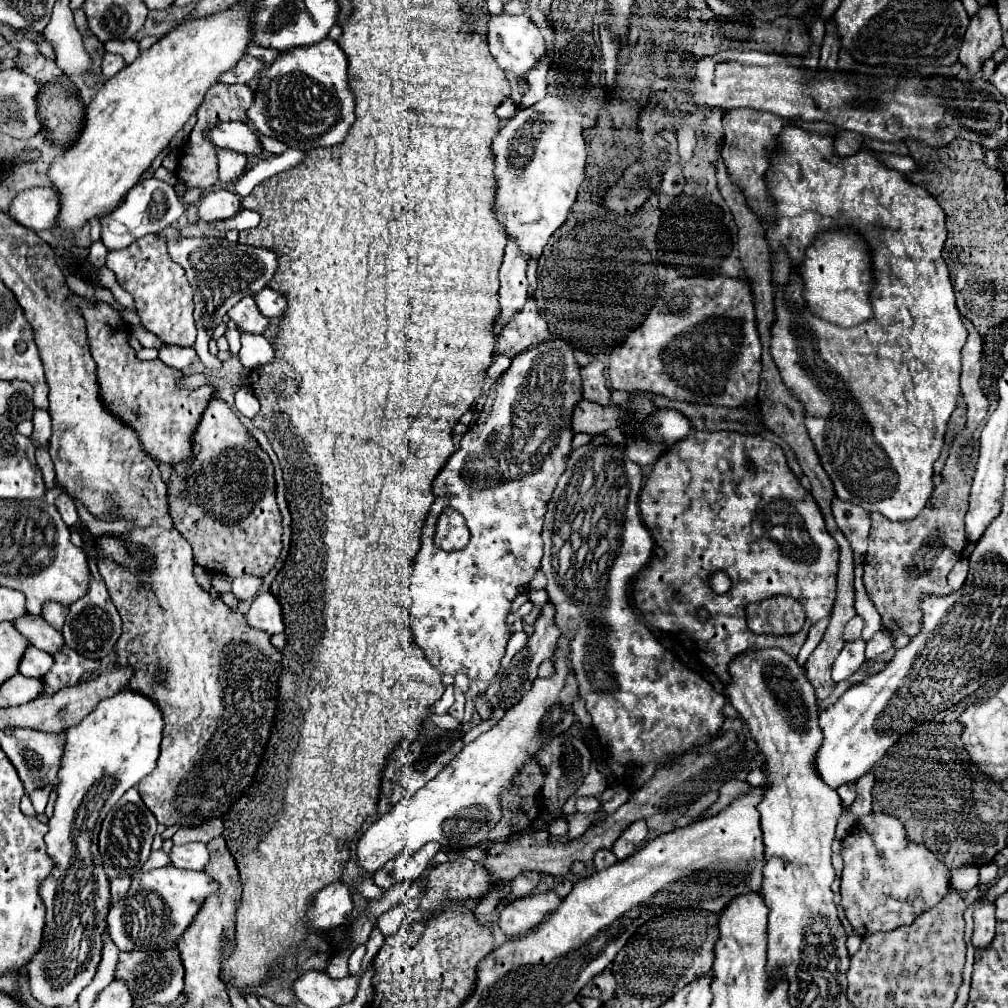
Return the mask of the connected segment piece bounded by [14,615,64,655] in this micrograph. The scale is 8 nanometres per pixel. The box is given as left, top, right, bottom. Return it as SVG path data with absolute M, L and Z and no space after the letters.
M26 615L26 617L16 619L14 625L20 629L20 633L24 637L28 637L28 641L34 647L38 647L50 655L58 653L64 647L64 635L60 631L56 631L52 625L48 625L44 619L36 621Z

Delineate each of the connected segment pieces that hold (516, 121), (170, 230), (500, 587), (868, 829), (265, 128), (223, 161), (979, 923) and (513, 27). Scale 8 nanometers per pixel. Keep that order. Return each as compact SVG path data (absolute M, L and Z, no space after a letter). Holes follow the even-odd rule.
M546 95L542 101L530 107L528 113L522 109L508 119L508 123L500 129L494 141L496 155L496 179L498 179L498 197L496 197L496 213L506 227L506 233L520 241L520 249L528 251L530 259L538 259L542 255L544 245L550 235L566 221L566 215L576 201L576 191L584 181L584 165L586 165L586 149L584 149L584 113L576 109L576 101L572 97L550 97Z
M166 227L160 233L142 237L140 241L134 241L124 249L108 251L106 267L116 273L118 283L136 299L138 315L148 331L156 333L166 345L192 347L196 341L196 327L192 315L194 289L188 283L184 269L174 263L168 253L170 239L184 239L184 235L174 227Z
M548 339L544 343L538 343L530 349L526 349L524 353L518 353L512 357L512 363L510 367L496 379L496 383L490 387L490 393L488 393L488 399L484 403L484 409L480 413L480 417L476 419L474 427L462 437L462 445L460 449L448 459L448 463L444 465L444 469L438 473L438 477L434 479L434 505L424 521L424 527L422 527L422 549L416 557L416 563L414 563L414 573L412 573L412 581L410 581L410 597L414 601L412 605L412 613L410 613L410 623L412 623L412 629L414 629L414 635L416 635L416 643L418 647L424 651L428 663L442 675L466 675L468 679L472 681L486 681L490 683L498 673L500 673L500 659L504 657L506 653L506 643L510 639L510 633L508 633L508 627L506 627L506 617L510 613L510 607L512 607L512 601L516 599L516 595L520 595L528 585L530 581L536 577L536 573L540 571L540 561L542 561L542 539L540 539L540 533L542 533L542 523L544 523L544 513L546 513L546 505L550 501L550 495L552 495L552 487L556 487L556 481L560 479L560 475L564 473L564 457L572 451L572 411L574 407L582 401L582 377L580 377L580 365L574 357L574 349L566 343L566 341L560 341L560 339ZM444 507L454 507L456 511L460 511L466 519L466 525L470 527L470 543L462 549L462 551L452 551L452 553L446 553L442 549L438 549L432 541L434 537L434 527L436 527L436 521L438 521L438 515L442 513Z
M872 813L860 819L842 839L842 847L842 907L860 935L908 925L950 891L950 869L932 851L924 849L924 845L912 843L896 817Z
M332 39L308 49L282 53L260 77L250 121L262 135L276 137L296 149L332 147L346 139L356 121L356 103L348 85L348 57Z
M218 149L218 163L220 163L220 181L232 183L240 179L248 171L248 159L240 153L232 153L230 149Z
M984 903L974 911L974 933L972 933L972 947L974 949L988 949L996 935L996 919L994 919L994 905Z
M504 11L500 15L492 15L488 21L488 43L490 43L490 53L498 61L500 69L520 77L536 69L540 59L546 55L544 37L540 35L536 23L528 15L508 15Z

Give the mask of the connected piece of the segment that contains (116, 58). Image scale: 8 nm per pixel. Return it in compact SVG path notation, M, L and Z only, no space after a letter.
M106 53L106 57L104 57L104 61L102 61L102 73L104 73L104 77L106 79L112 79L120 69L124 69L126 67L126 63L124 63L124 59L120 57L120 55L110 55L110 53Z

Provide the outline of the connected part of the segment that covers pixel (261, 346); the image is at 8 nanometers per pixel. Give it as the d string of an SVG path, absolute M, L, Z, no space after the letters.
M244 333L240 337L240 341L242 341L240 363L246 369L250 369L250 371L270 363L276 357L276 351L274 351L272 343L268 339L264 339L262 335L248 335L248 333Z

